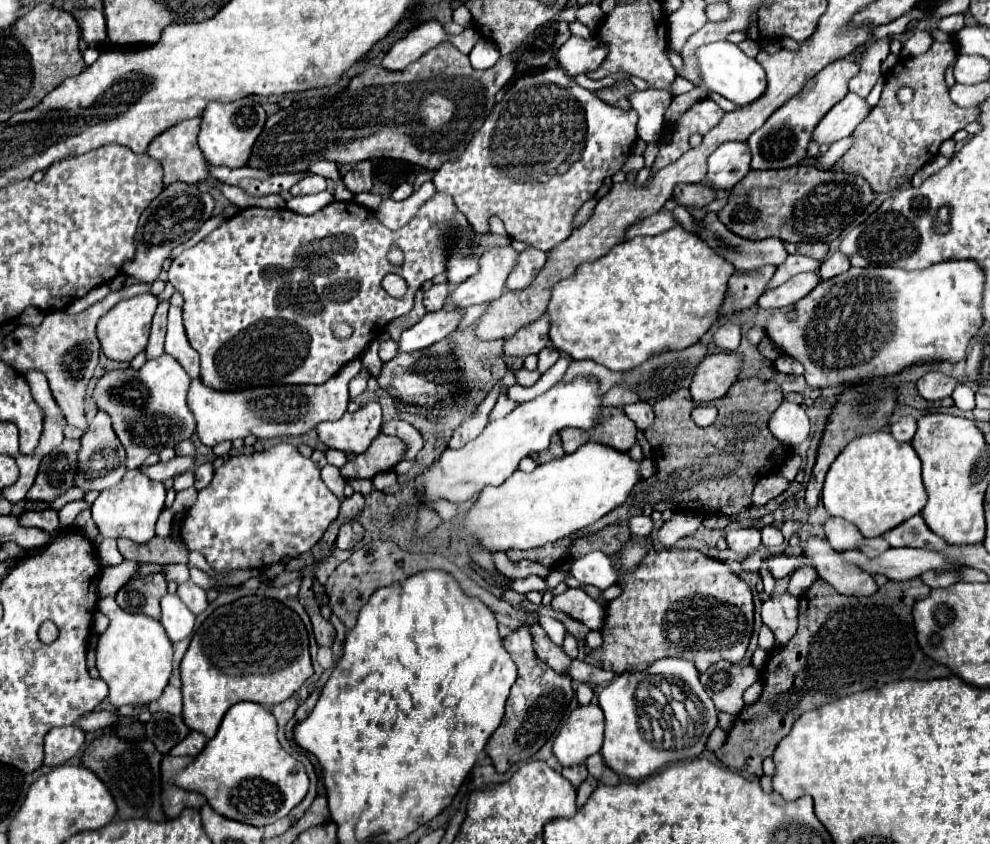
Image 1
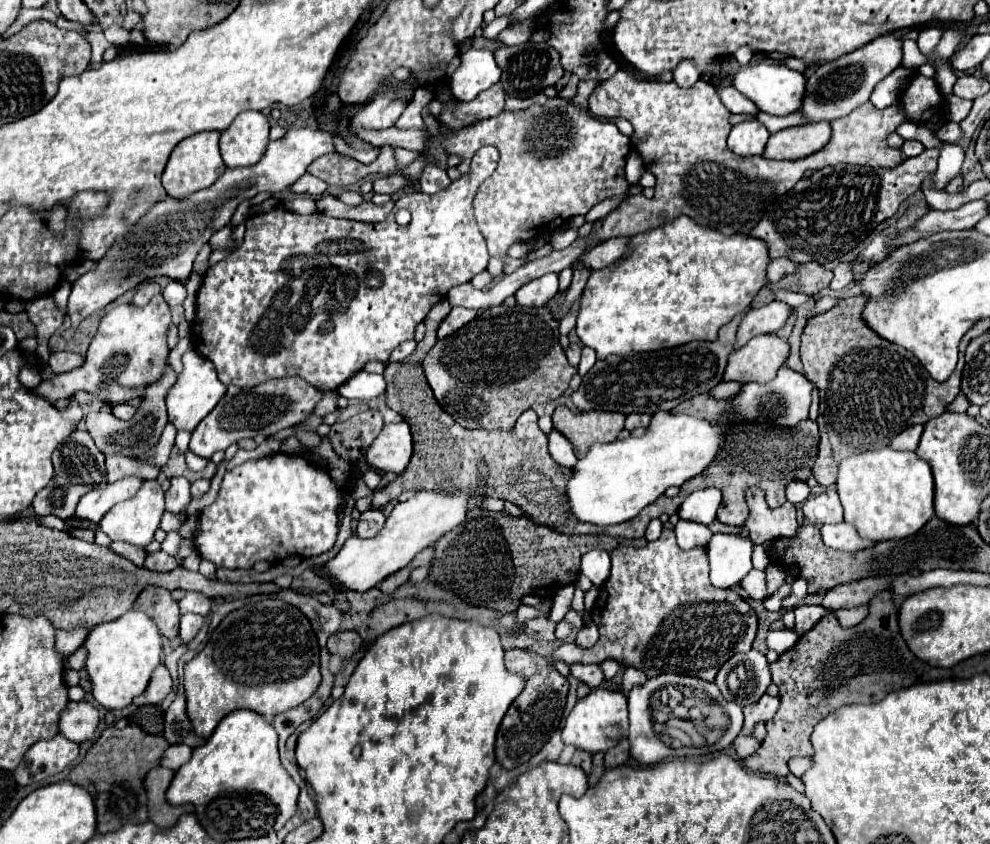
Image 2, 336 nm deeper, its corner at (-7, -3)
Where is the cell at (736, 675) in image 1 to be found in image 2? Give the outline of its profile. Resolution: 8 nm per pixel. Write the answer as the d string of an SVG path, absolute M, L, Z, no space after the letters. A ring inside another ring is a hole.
M754 648L746 654L734 654L716 676L716 686L726 700L738 706L754 704L766 694L770 686L770 664L766 656Z

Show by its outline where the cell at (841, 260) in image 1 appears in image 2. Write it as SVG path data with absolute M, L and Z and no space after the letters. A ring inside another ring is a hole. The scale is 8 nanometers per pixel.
M846 262L838 264L838 266L834 268L834 278L832 278L832 282L830 282L830 288L832 288L832 290L842 290L842 288L846 288L850 282L852 282L852 268L850 268L850 264L846 264Z

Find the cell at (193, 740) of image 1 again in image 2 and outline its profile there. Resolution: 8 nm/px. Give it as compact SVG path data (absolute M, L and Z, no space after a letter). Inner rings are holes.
M172 744L164 754L162 754L162 766L170 770L178 770L184 762L188 762L192 756L192 748L186 744Z

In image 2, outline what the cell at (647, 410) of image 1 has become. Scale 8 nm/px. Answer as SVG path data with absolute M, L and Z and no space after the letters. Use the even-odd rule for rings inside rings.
M630 414L630 416L626 418L624 428L626 428L626 430L646 428L646 426L648 426L648 422L650 422L650 416L648 416L648 414Z

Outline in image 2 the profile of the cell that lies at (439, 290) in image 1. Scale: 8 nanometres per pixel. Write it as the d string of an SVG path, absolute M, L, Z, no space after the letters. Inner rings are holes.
M460 306L452 308L450 314L442 320L442 324L438 328L438 338L446 338L446 336L454 334L458 328L468 324L474 316L476 316L476 310L468 310L468 308L460 308Z

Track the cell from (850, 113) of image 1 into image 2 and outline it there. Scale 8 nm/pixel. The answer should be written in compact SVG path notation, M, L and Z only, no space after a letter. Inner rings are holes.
M812 122L796 128L780 130L778 134L770 136L766 150L762 152L764 158L770 160L800 160L818 150L822 150L830 140L830 122Z

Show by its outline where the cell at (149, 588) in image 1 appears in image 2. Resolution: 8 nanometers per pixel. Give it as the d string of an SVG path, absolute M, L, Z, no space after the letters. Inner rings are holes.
M148 586L146 590L142 590L138 600L134 602L134 610L140 610L150 620L154 620L162 636L170 640L178 636L180 610L178 610L178 602L172 600L168 590L158 588L158 586Z

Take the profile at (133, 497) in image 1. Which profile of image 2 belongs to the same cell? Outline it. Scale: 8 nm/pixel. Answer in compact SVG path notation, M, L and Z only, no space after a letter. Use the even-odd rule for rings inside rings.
M146 480L140 490L134 494L134 498L128 498L124 502L120 502L118 506L114 506L100 522L100 530L104 534L108 534L114 542L122 540L140 548L146 548L152 540L154 540L154 532L160 526L160 518L164 514L164 492L160 488L158 482L150 482Z

